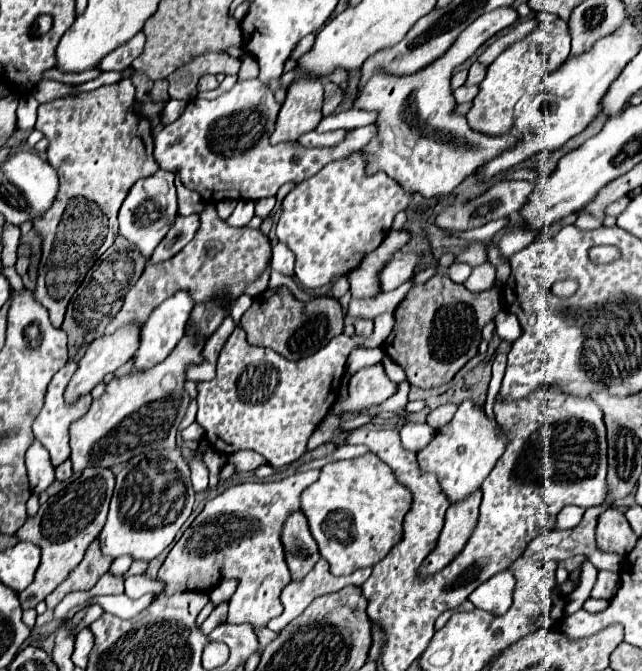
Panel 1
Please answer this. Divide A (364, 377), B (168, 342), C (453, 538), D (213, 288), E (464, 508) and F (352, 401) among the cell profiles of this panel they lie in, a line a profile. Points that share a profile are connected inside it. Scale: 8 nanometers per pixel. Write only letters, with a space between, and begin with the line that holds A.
A F
B
C E
D

